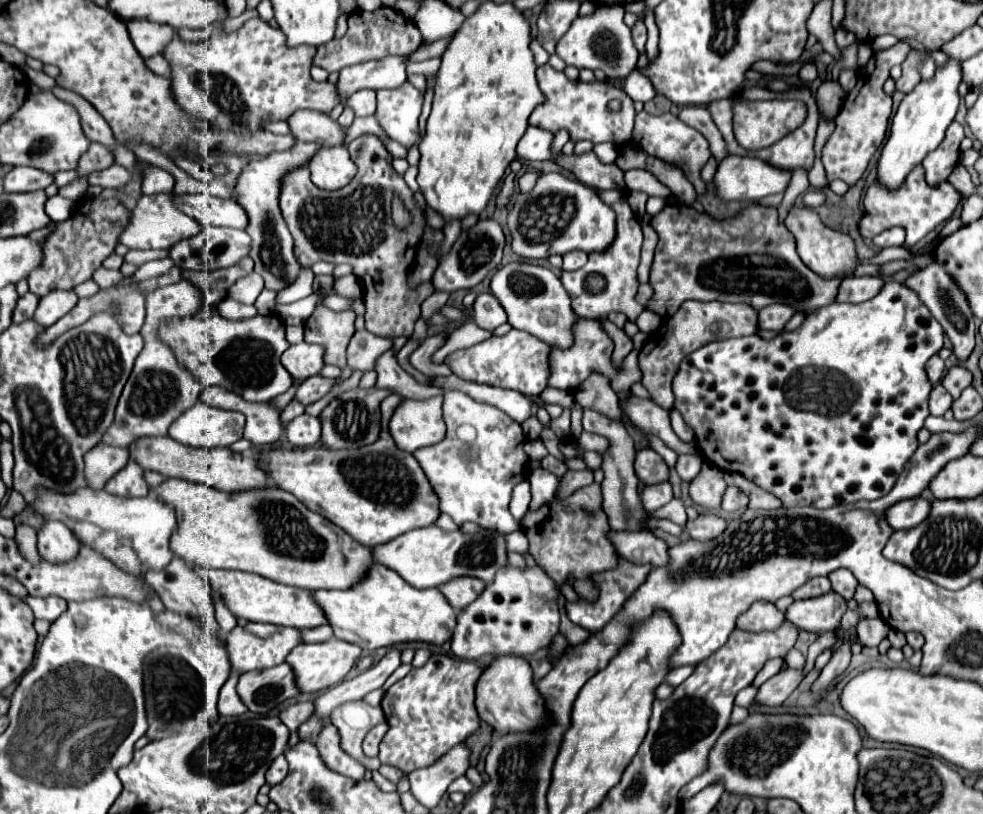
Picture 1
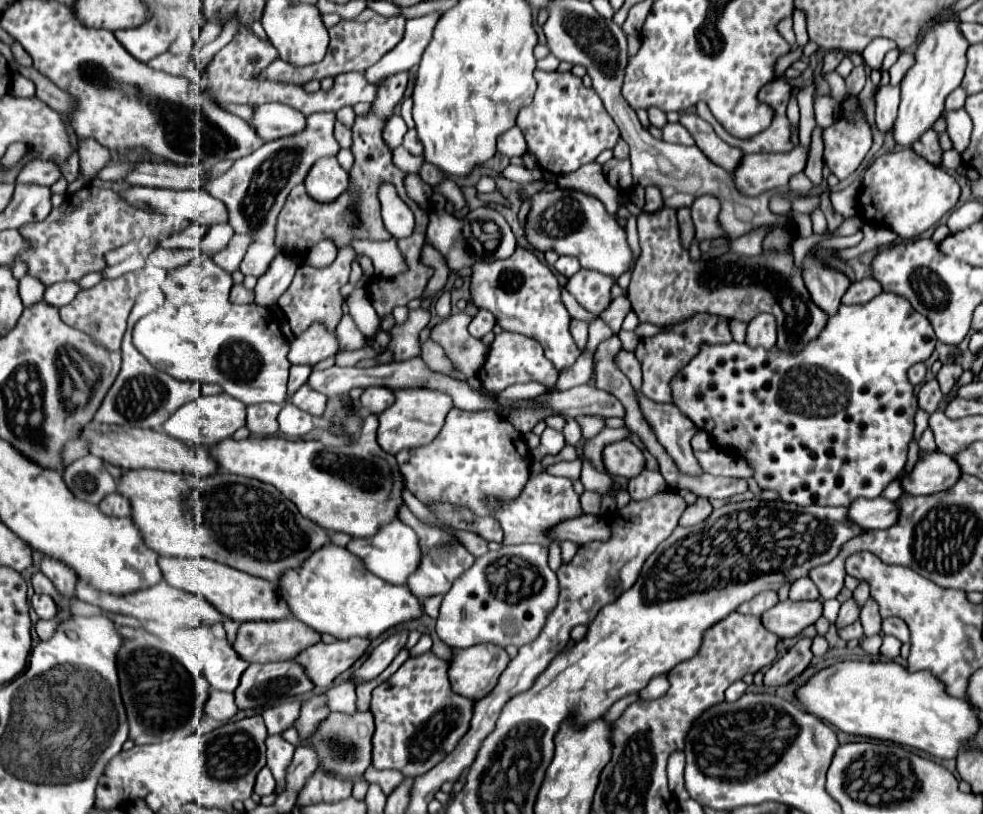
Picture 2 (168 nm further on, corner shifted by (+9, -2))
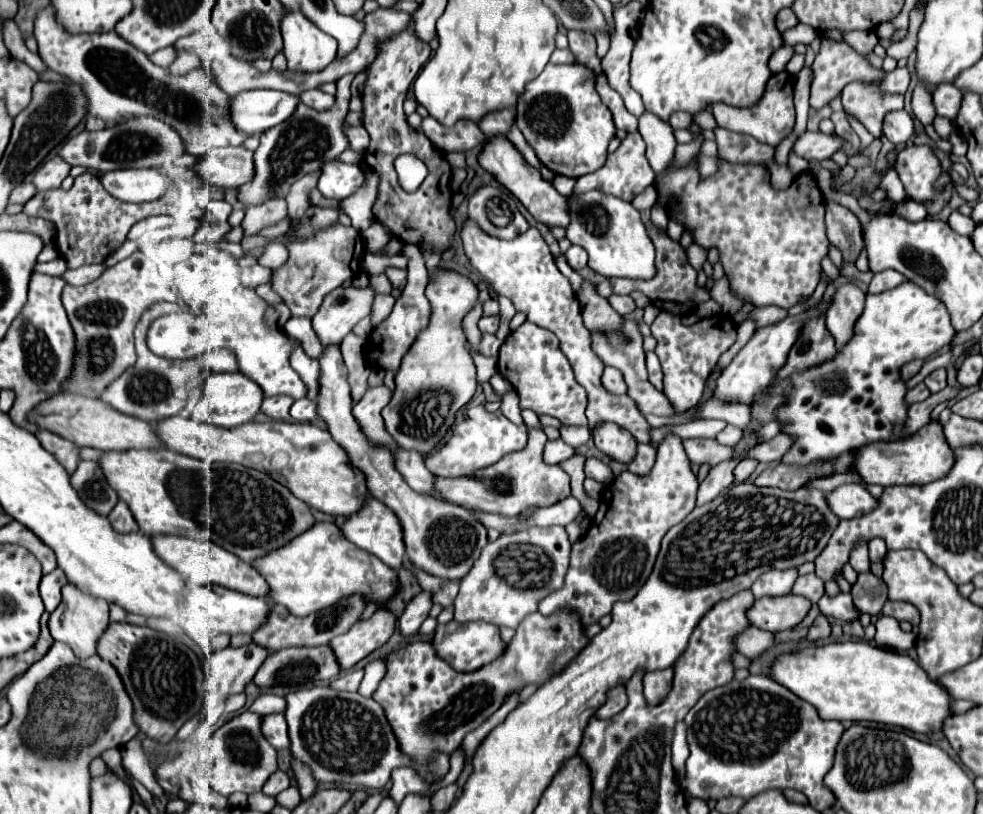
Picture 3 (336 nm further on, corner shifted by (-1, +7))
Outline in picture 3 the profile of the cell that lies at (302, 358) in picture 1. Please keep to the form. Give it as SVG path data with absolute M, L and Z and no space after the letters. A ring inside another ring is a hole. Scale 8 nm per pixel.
M336 288L324 298L320 310L312 318L312 328L324 346L340 344L352 328L370 314L374 290L372 288Z

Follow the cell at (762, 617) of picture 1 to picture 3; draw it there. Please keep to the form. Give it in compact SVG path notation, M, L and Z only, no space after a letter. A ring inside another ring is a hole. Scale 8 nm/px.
M796 568L792 570L774 570L768 574L762 574L754 586L752 586L752 594L754 598L764 598L764 596L786 596L792 592L792 586L796 582L798 574Z

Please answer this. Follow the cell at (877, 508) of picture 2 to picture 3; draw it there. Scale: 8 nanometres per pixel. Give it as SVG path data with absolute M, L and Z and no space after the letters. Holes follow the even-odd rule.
M862 484L840 486L832 494L826 494L826 498L838 518L856 518L878 508L878 498L874 498Z

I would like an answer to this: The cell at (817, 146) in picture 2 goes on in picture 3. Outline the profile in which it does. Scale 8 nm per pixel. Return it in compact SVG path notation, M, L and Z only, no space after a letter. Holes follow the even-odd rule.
M830 198L826 200L826 228L828 240L842 250L844 260L856 260L862 250L862 230L858 218L844 206Z

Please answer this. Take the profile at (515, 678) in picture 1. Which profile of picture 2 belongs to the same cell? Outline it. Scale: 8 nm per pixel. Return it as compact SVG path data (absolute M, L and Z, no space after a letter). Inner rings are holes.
M482 643L466 649L452 649L450 683L458 695L472 697L474 701L488 695L498 683L500 673L510 663L508 653L492 643Z

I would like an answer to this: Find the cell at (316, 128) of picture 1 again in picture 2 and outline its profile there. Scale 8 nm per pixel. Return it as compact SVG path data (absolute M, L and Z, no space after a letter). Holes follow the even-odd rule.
M264 103L262 107L254 107L250 119L250 127L254 127L256 135L260 135L264 141L300 133L304 125L306 117L282 103Z

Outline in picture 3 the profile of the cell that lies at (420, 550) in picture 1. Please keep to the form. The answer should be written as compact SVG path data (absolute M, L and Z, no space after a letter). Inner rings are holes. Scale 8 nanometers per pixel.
M372 498L370 502L364 504L364 510L360 514L354 514L354 516L348 516L344 526L342 526L342 532L344 536L356 544L358 548L374 554L376 558L380 558L386 566L394 568L394 570L400 570L402 568L402 562L404 562L404 556L406 556L406 544L404 544L404 532L402 532L402 524L398 520L398 516L388 508L384 506L380 500Z

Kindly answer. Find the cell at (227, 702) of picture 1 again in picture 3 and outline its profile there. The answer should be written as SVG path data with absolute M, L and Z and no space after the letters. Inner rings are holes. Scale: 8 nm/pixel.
M232 694L226 700L226 712L238 712L244 708L244 704L246 704L246 694Z

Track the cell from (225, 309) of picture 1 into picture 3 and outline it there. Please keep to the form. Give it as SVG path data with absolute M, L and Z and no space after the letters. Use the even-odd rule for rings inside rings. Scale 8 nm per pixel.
M252 266L252 268L242 268L242 284L246 288L258 288L262 284L268 284L268 268L264 266Z

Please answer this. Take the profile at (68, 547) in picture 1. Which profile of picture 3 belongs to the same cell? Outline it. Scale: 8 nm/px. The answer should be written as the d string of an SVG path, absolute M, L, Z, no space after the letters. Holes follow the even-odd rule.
M68 582L62 588L62 602L58 604L58 608L50 614L50 634L54 640L66 642L70 644L74 650L78 650L76 654L80 654L80 658L92 656L96 652L96 642L102 636L102 632L108 626L108 604L100 598L90 596L88 592L80 590L78 586L74 586L72 582Z

